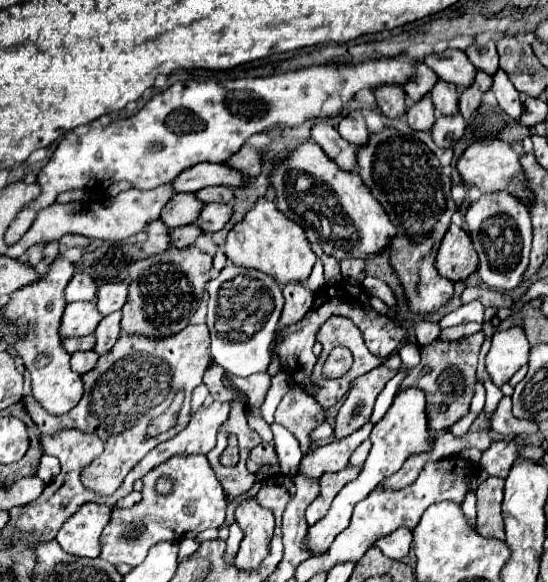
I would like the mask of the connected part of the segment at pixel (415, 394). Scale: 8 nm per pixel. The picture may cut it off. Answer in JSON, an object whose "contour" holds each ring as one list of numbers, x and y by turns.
{"contour":[[404,389,396,395,392,407,388,409,388,413,384,415,384,419,372,429,370,433,370,441,372,441,372,449,370,449,370,455,360,471,360,475,356,479,352,479,338,495,336,499,332,501,332,507,330,511,326,513,324,519,320,519,316,525,312,525,308,529,308,547,312,551,312,555,322,555,328,551,330,543,336,539,336,535,340,531,344,531,350,523,350,515,354,511,354,505,362,499,366,499,370,495,370,491,374,491,376,485,382,483,382,479,394,475,402,465,404,461,410,457,410,455,418,455,422,451,430,451,432,443,434,443,434,435,428,431,428,425,426,425,426,401,424,401,424,393,420,389]]}

